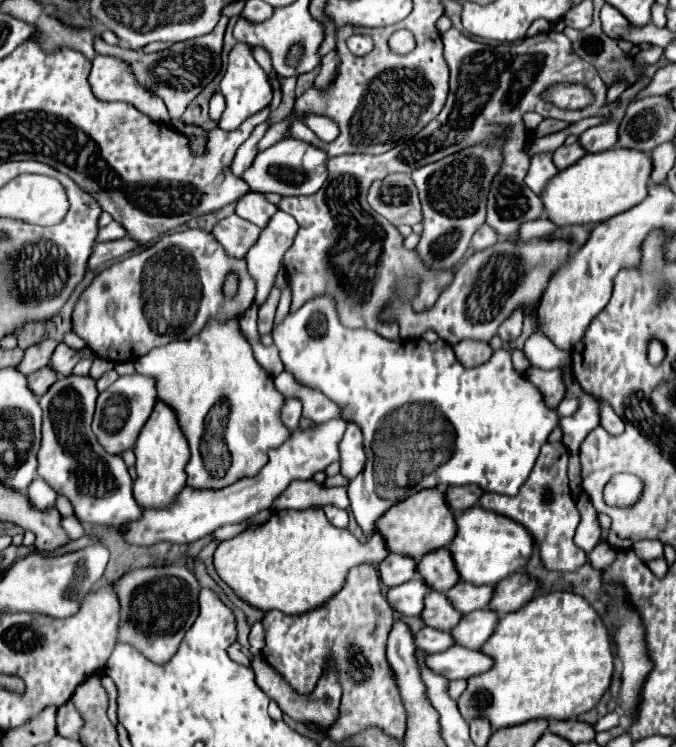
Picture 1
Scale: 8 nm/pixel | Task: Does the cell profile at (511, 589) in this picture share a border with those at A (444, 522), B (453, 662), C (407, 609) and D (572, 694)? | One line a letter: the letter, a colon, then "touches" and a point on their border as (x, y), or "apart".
A: apart
B: apart
C: apart
D: touches (519, 607)

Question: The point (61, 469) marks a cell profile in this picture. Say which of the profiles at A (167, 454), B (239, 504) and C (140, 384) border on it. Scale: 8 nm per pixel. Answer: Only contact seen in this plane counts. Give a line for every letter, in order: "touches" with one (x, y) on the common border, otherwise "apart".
A: touches (134, 497)
B: touches (133, 522)
C: touches (95, 433)

